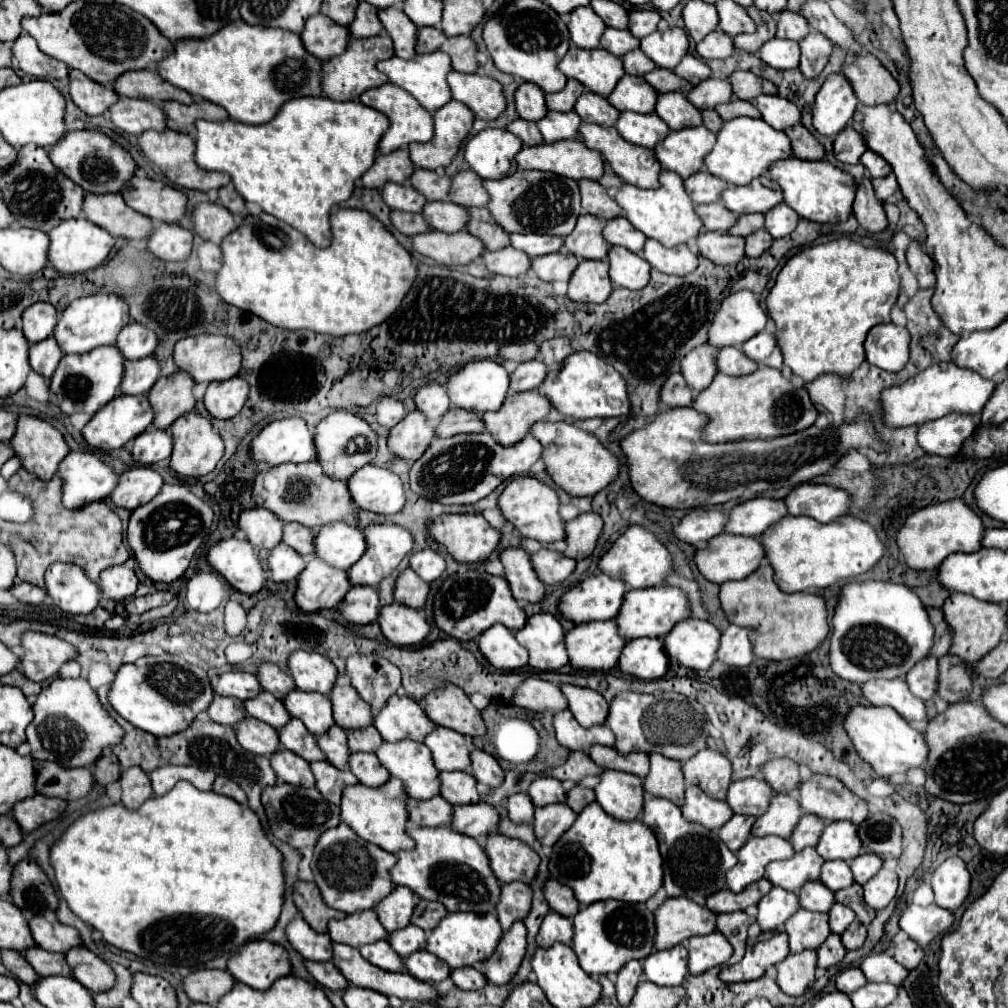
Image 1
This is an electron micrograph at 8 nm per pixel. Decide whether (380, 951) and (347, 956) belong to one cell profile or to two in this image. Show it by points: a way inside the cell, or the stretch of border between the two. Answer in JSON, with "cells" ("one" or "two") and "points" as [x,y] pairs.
{"cells":"two","points":[[359,948],[360,955],[366,961],[378,966],[380,969],[384,969],[384,971],[406,971]]}

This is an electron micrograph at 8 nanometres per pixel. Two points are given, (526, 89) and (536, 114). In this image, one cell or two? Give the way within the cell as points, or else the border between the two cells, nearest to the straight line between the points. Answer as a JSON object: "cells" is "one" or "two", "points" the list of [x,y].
{"cells":"one","points":[[532,92]]}

